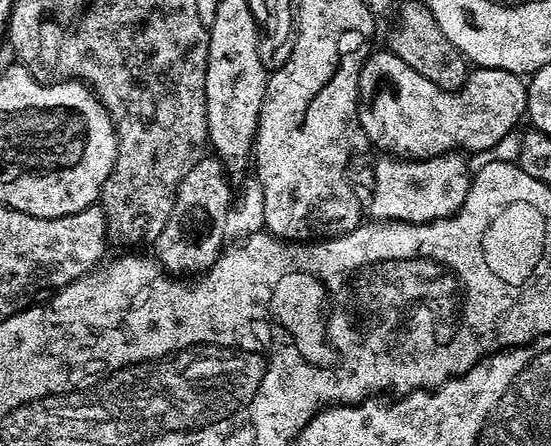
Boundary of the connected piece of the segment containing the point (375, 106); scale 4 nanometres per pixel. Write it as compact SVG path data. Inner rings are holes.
M375 50L366 58L366 63L362 67L361 73L358 75L358 120L362 126L362 132L365 133L367 140L390 157L399 159L431 159L437 155L447 153L467 153L466 151L490 151L521 119L526 115L526 83L521 74L513 71L505 71L504 69L496 69L495 67L478 67L471 70L466 76L464 85L459 91L442 91L432 81L428 81L428 77L420 77L420 73L416 73L416 69L412 69L412 65L404 65L404 61L400 57L396 57L390 50Z

